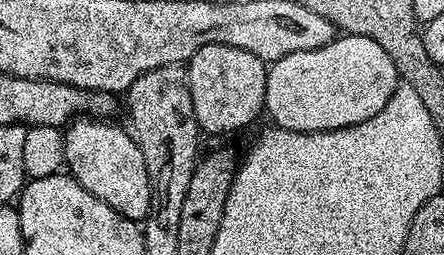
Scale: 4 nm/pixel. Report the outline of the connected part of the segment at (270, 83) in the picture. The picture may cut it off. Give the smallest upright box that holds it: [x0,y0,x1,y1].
[264,34,400,132]

